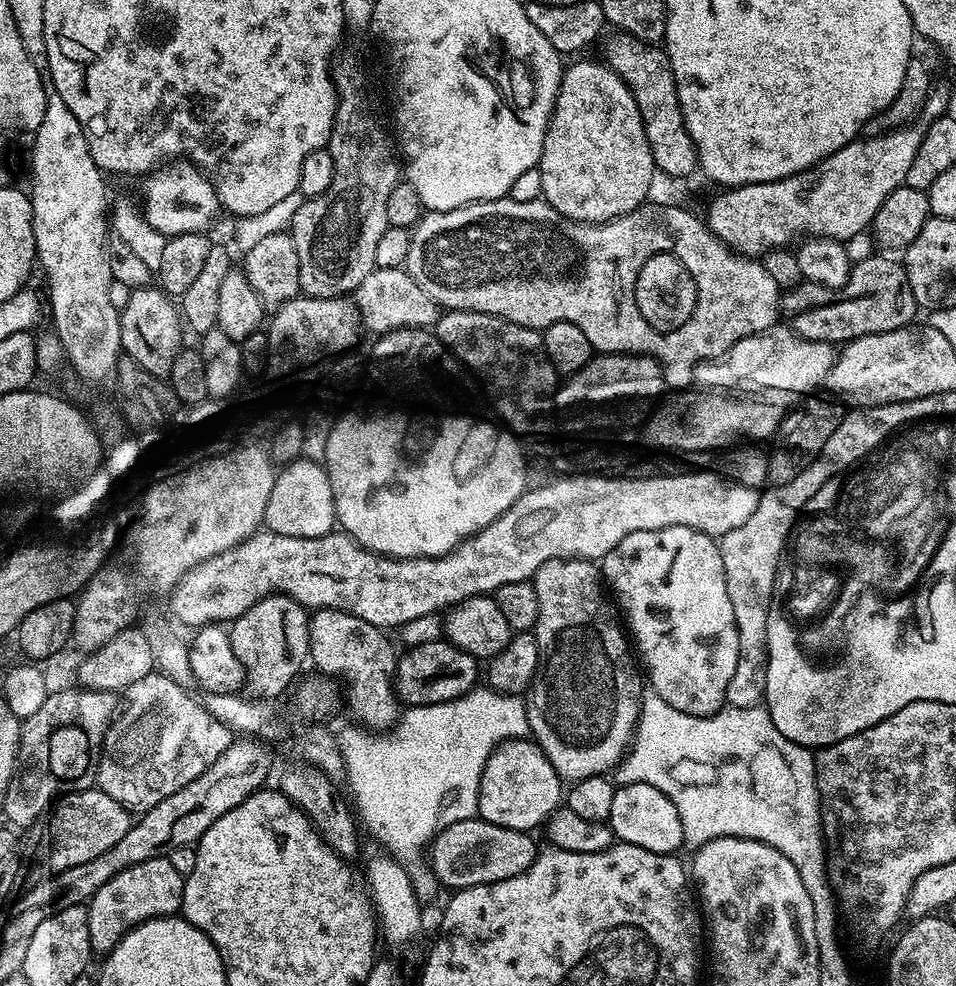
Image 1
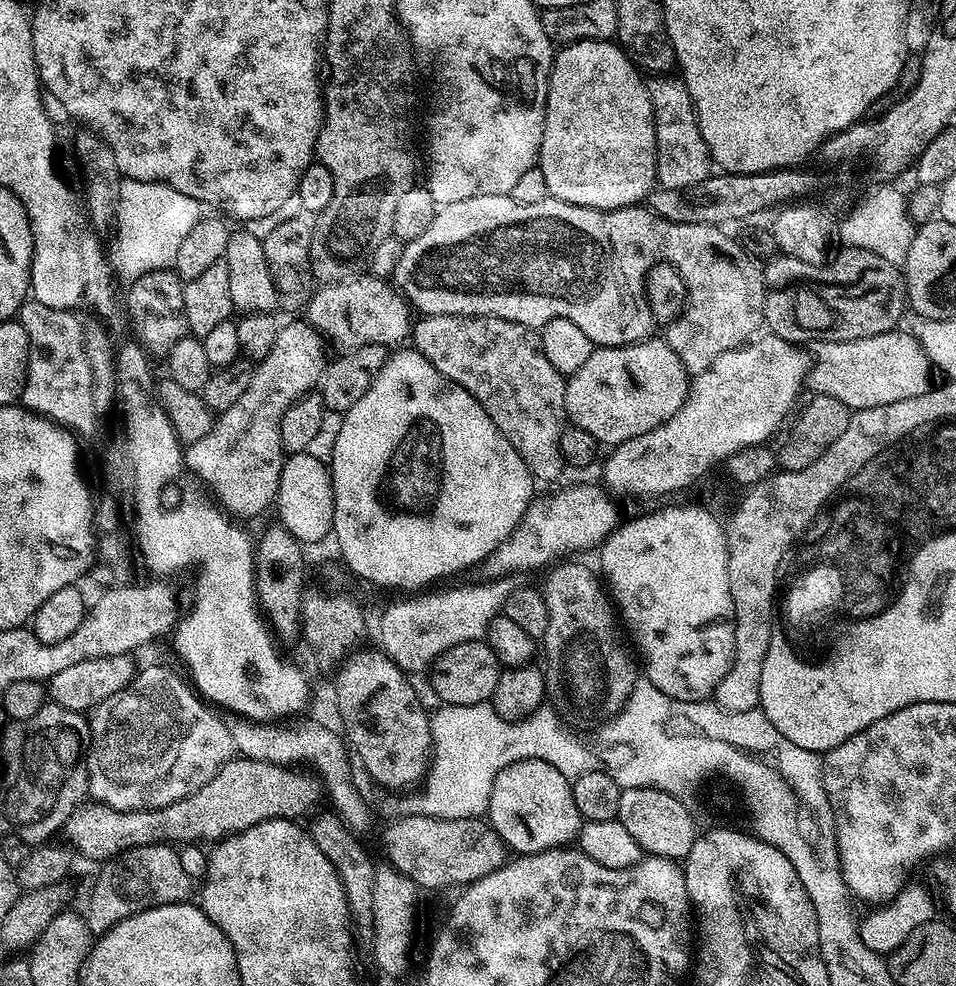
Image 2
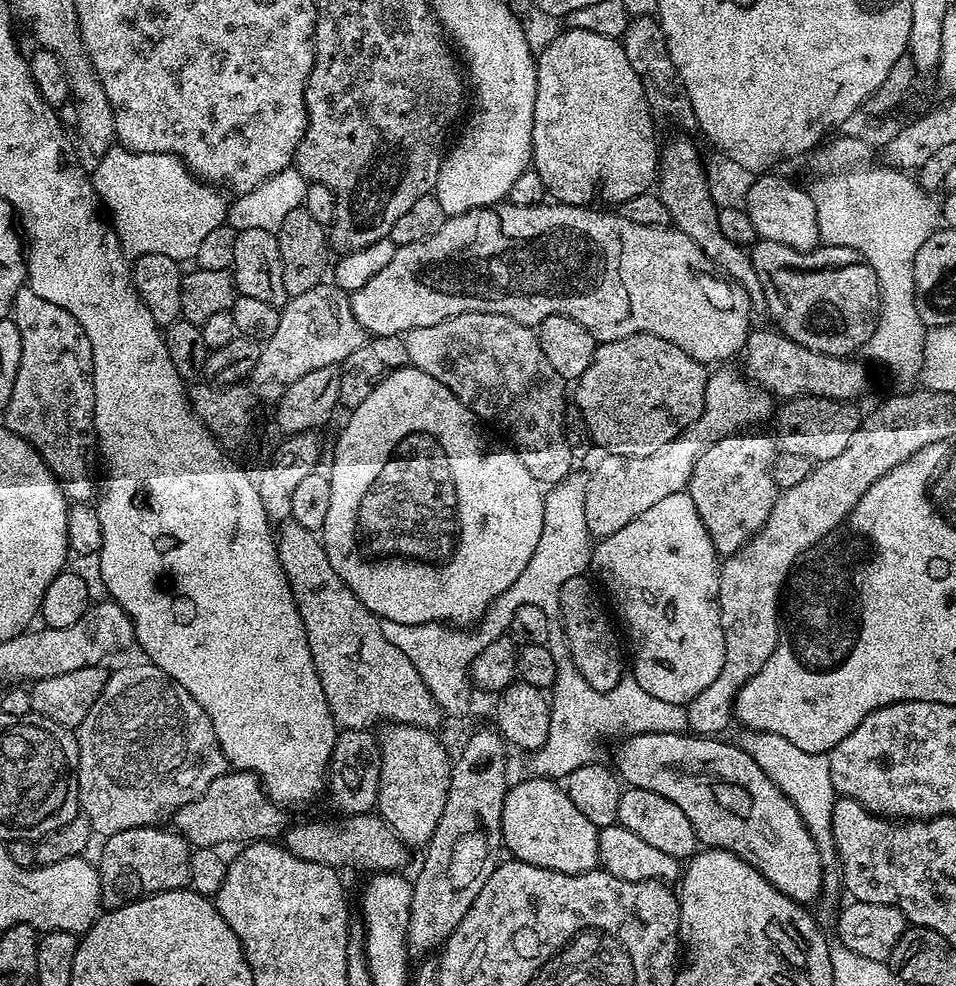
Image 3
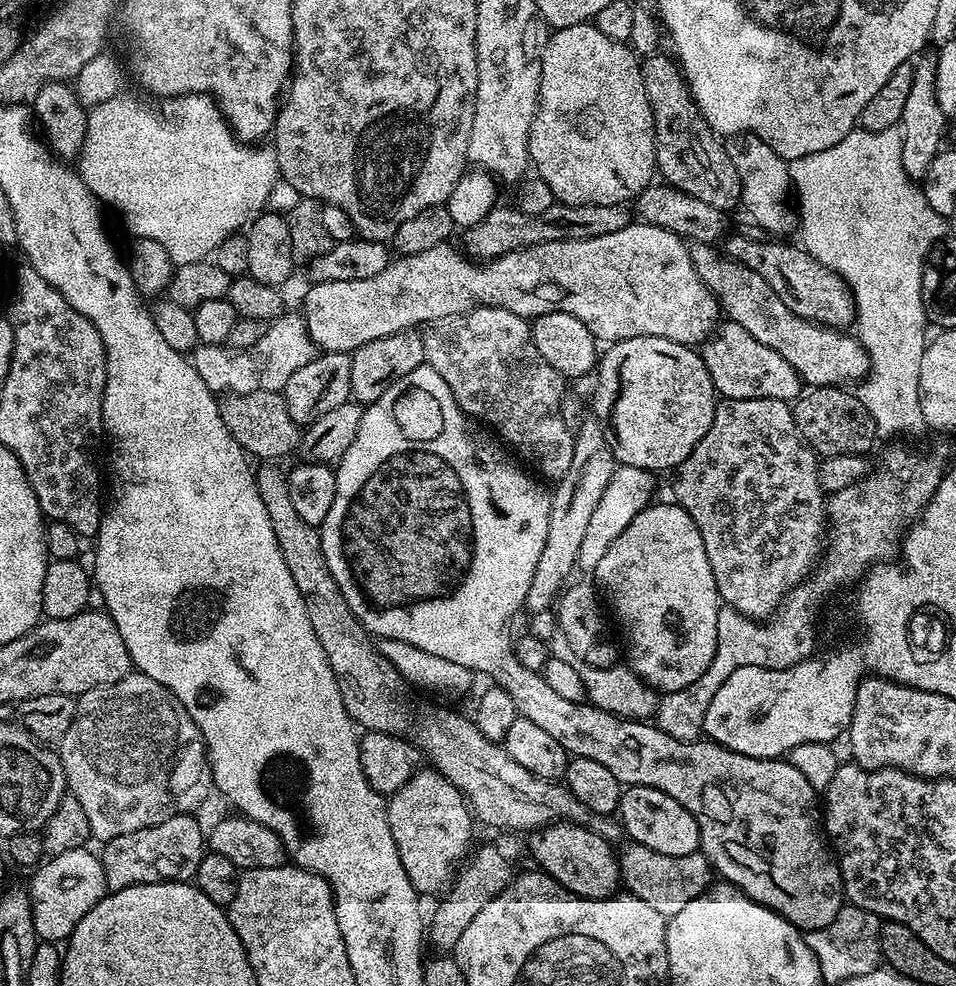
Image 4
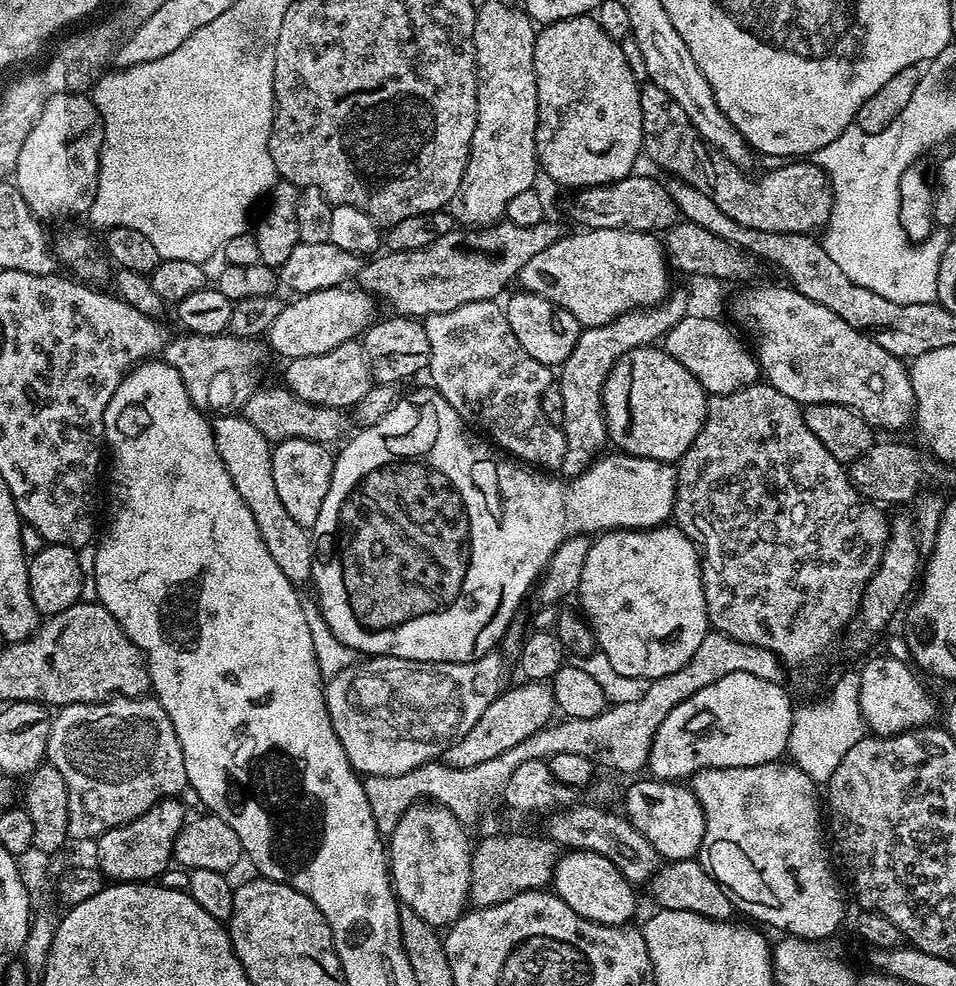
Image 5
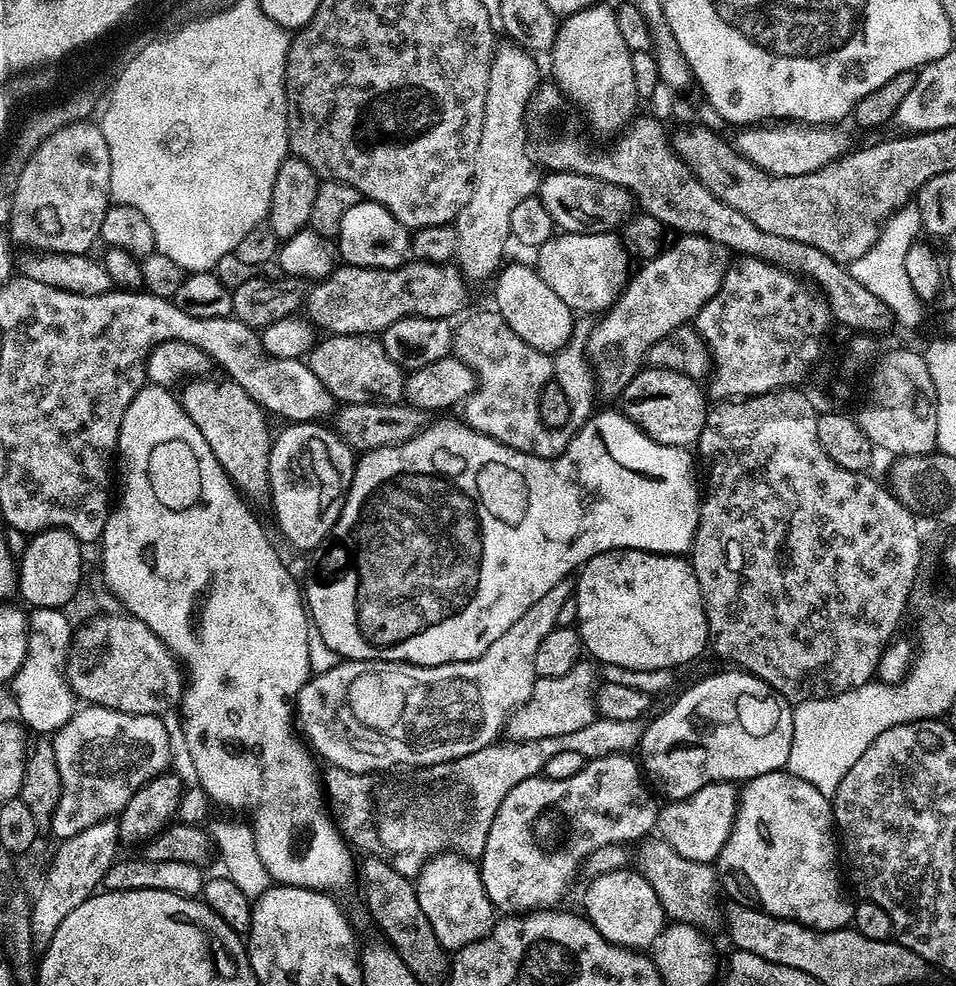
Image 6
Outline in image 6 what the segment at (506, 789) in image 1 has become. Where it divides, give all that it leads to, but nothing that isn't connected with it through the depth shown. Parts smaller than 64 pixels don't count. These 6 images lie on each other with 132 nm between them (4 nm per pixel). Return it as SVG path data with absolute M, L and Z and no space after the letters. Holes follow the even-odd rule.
M628 868L616 869L601 876L591 877L587 881L588 889L584 892L583 915L610 942L623 948L648 950L656 943L666 926L666 917L662 902L654 892L654 886L646 882L639 871Z

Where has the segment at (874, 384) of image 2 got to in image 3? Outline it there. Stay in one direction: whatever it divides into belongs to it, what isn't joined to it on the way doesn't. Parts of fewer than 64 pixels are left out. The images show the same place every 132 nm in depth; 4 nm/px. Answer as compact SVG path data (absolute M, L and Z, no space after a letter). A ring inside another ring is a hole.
M779 330L772 332L749 331L748 340L744 343L742 357L744 356L743 371L749 380L760 385L776 398L791 398L794 396L821 396L831 400L855 401L855 396L860 396L868 388L868 372L856 361L856 358L845 358L842 356L827 356L821 352L815 352L813 348L802 346L785 336Z

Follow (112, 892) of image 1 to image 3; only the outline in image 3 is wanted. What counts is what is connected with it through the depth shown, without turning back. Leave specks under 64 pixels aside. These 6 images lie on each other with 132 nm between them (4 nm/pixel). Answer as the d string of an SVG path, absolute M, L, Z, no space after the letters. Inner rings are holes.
M149 826L146 828L131 828L107 837L103 841L104 853L98 859L100 874L100 903L105 909L121 908L146 896L155 896L157 892L179 892L189 887L190 862L188 854L190 845L179 832L169 830L164 826Z

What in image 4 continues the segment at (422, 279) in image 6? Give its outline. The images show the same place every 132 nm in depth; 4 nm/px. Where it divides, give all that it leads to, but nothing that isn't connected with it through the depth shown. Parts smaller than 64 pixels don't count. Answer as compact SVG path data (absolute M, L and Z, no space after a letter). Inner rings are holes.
M557 202L550 206L550 210L546 210L542 214L526 214L515 206L500 207L493 207L492 211L486 214L486 218L482 218L482 222L478 222L474 227L463 229L464 244L462 243L462 248L469 257L480 262L487 262L507 252L542 242L598 238L602 234L614 234L614 230L622 230L634 220L633 213L623 204L598 206L597 204Z

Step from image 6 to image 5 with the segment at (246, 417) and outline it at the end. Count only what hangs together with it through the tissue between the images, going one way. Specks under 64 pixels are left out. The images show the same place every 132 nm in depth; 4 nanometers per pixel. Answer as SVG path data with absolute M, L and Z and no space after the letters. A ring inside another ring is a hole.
M220 414L215 419L211 425L216 435L218 452L236 489L244 495L244 501L250 506L274 562L278 562L282 574L286 574L286 578L290 578L293 584L300 586L303 580L311 581L318 559L318 544L313 533L290 516L282 504L282 498L278 496L272 465L273 445L262 434L262 430L258 430L258 426L254 426L254 422L242 414Z

